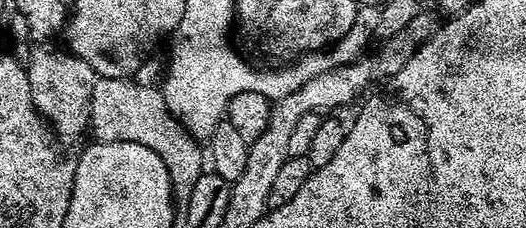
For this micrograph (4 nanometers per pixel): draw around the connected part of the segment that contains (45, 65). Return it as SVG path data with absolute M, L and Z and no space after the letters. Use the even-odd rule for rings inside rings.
M37 43L29 50L27 72L31 99L58 138L77 137L90 128L92 85L98 76L90 65L69 52L64 44L57 44Z

